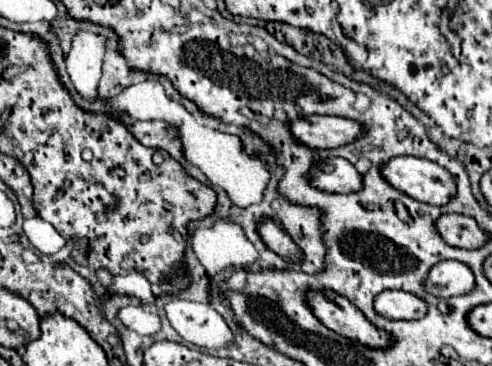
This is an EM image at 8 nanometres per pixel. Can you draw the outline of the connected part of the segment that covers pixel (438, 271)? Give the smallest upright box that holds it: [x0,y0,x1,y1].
[423,261,473,297]

